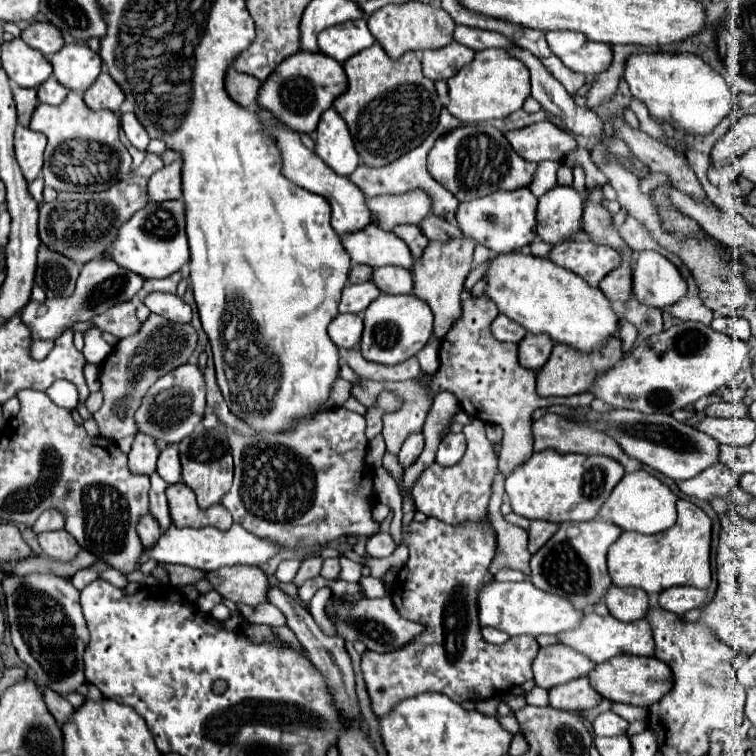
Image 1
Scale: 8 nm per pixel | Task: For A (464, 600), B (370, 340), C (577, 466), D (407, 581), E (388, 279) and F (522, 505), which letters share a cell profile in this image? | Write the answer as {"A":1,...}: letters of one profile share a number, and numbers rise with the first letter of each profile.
{"A":1,"B":2,"C":3,"D":1,"E":4,"F":3}

